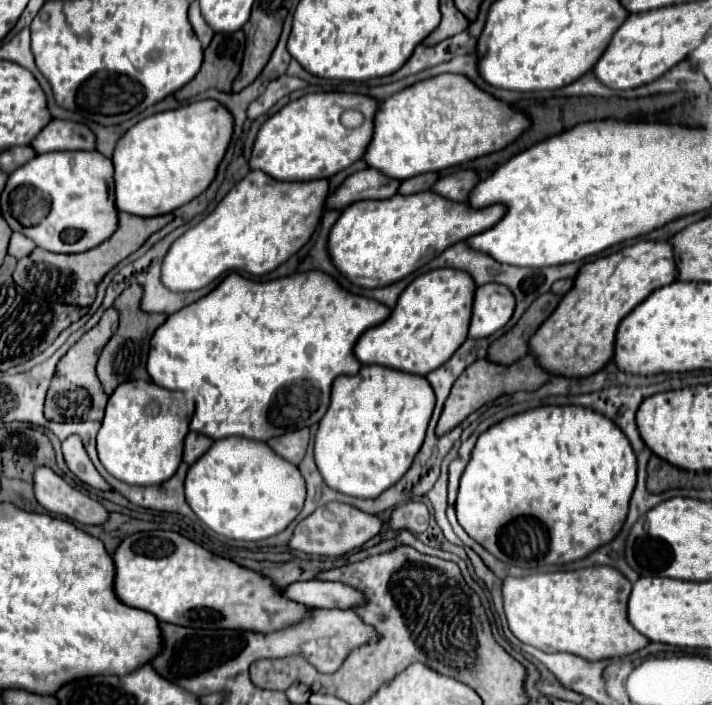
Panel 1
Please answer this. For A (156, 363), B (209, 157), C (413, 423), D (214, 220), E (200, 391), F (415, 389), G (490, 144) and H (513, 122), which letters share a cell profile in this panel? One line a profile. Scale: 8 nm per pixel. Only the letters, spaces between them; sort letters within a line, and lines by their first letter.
A E
B
C F
D
G H

